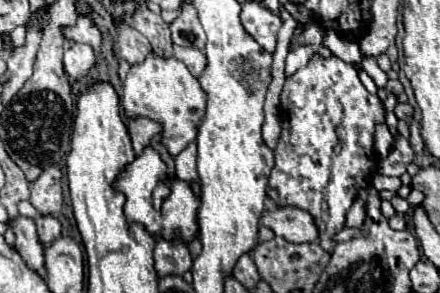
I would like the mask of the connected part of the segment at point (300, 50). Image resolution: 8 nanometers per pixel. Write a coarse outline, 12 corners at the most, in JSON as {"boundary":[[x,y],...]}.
{"boundary":[[298,46],[286,58],[286,76],[306,66],[314,46]]}

